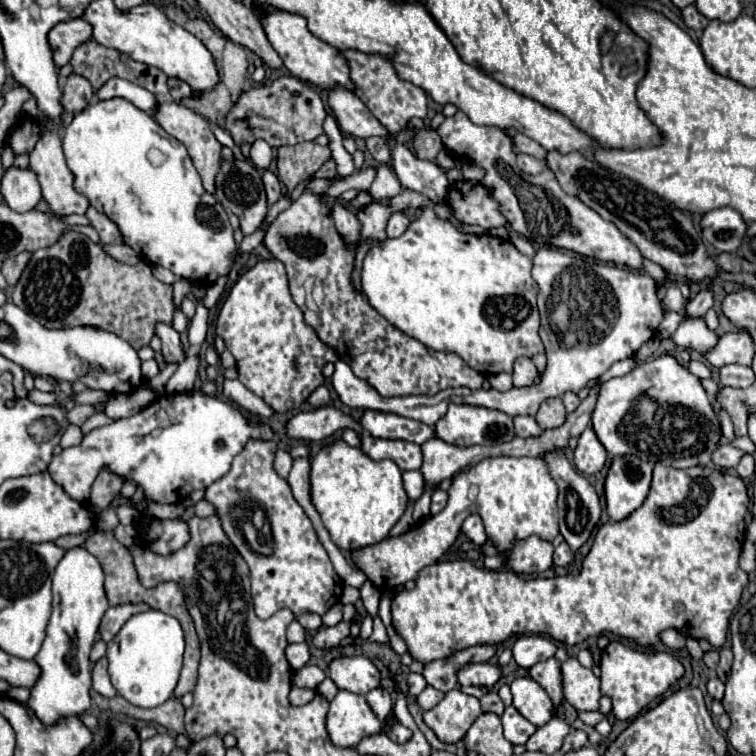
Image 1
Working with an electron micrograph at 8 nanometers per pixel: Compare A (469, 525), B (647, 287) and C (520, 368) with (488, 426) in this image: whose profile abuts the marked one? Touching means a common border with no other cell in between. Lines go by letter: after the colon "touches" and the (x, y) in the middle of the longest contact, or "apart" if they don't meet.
A: apart
B: touches (472, 405)
C: apart

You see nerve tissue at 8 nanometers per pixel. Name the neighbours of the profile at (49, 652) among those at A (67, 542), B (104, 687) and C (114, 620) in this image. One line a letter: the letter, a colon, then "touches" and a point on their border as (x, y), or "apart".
A: touches (75, 546)
B: touches (91, 678)
C: touches (100, 621)

